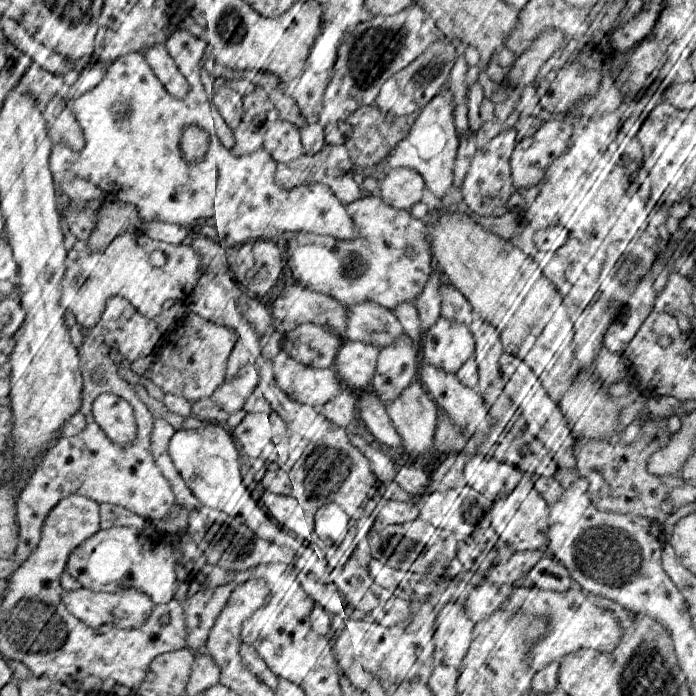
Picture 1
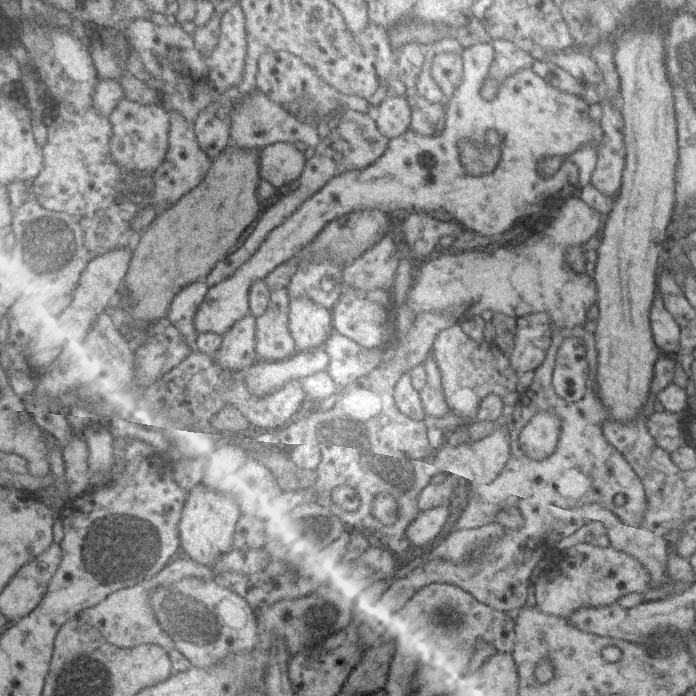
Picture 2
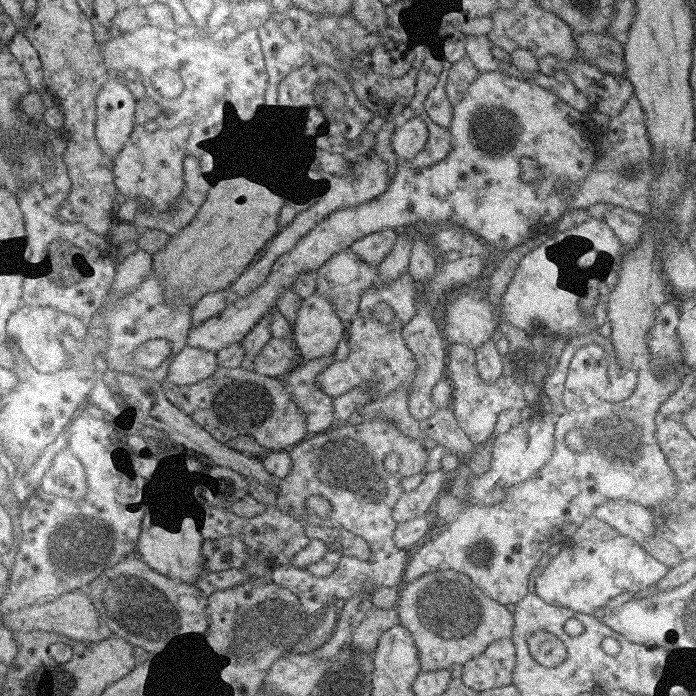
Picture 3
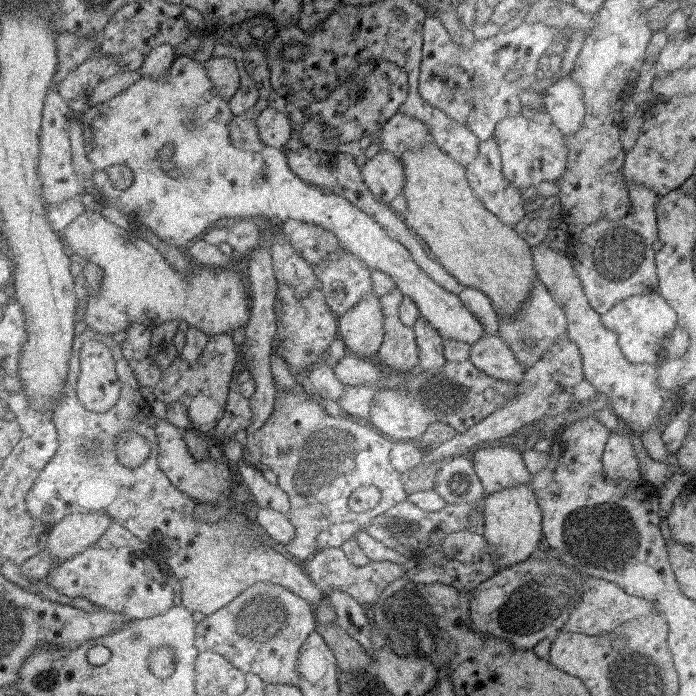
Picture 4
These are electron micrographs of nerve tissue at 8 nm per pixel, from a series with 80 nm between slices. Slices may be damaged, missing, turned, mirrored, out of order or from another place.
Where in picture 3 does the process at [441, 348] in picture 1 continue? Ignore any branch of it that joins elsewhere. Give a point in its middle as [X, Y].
[481, 185]

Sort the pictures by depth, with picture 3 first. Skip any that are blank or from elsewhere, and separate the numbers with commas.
3, 4, 2, 1

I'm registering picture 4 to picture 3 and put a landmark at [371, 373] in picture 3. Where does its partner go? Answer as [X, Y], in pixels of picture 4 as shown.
[311, 364]

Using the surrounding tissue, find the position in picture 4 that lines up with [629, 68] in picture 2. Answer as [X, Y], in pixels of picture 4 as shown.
[40, 78]

